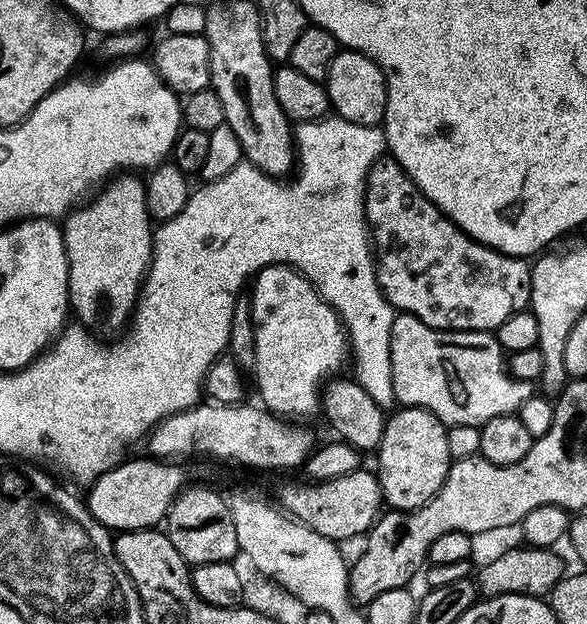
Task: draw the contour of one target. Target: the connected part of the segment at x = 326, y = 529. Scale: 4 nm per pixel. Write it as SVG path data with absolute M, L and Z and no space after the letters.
M365 469L309 486L281 488L277 503L291 518L300 519L309 529L321 533L321 537L344 541L354 535L362 536L371 530L371 524L380 514L379 481L372 472L370 475Z

